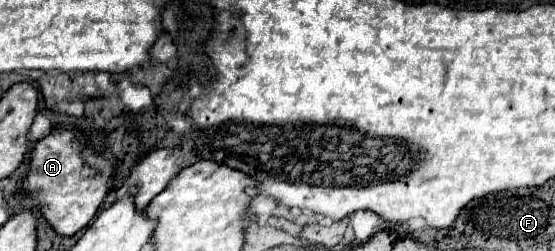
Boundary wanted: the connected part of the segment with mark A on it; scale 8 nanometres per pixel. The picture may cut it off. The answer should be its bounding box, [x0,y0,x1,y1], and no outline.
[20,129,114,235]

